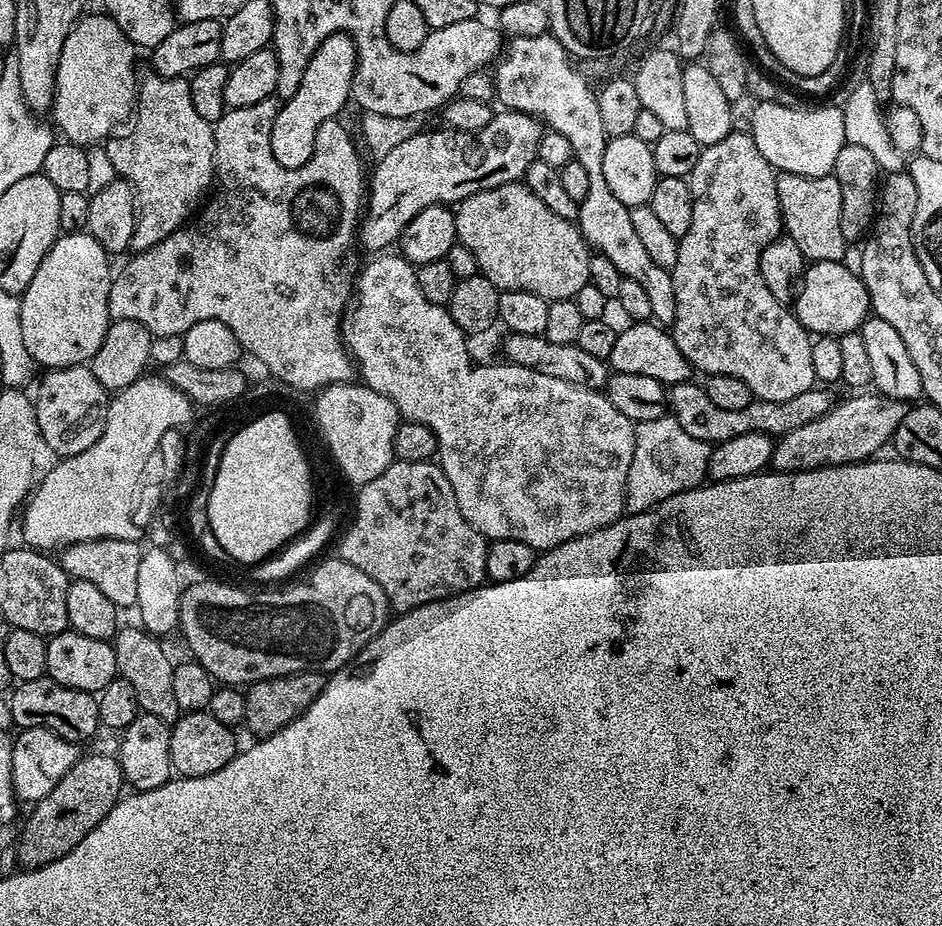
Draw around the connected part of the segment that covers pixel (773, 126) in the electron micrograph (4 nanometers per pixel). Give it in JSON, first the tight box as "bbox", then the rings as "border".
{"bbox":[750,100,846,176],"border":[[[762,100],[752,112],[750,134],[762,158],[770,162],[777,173],[789,172],[803,176],[826,176],[833,171],[835,158],[846,143],[844,110],[836,108],[807,108],[778,106],[772,100]]]}

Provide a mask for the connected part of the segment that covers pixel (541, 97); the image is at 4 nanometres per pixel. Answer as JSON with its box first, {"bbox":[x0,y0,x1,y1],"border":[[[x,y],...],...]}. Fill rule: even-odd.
{"bbox":[494,34,676,326],"border":[[[551,34],[534,38],[511,37],[503,49],[502,59],[495,65],[494,79],[496,100],[505,109],[525,112],[543,122],[551,131],[566,134],[574,150],[596,148],[592,153],[579,153],[578,156],[590,178],[590,190],[586,198],[579,200],[580,234],[599,255],[610,258],[623,279],[642,282],[642,290],[646,290],[650,298],[652,320],[661,326],[671,326],[676,313],[671,271],[656,265],[646,254],[646,249],[642,247],[642,241],[638,239],[638,233],[630,222],[632,209],[614,198],[610,185],[606,183],[606,174],[602,174],[602,158],[596,150],[606,147],[610,137],[602,130],[596,92],[589,79],[580,73],[562,42],[558,42],[558,38]]]}

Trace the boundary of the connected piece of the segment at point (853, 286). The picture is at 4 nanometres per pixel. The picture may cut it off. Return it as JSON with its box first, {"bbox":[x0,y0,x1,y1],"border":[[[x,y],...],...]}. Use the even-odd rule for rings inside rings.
{"bbox":[794,260,870,336],"border":[[[817,260],[805,267],[804,275],[798,284],[798,291],[794,296],[794,311],[802,326],[810,334],[816,336],[844,336],[847,332],[857,331],[861,324],[870,316],[868,291],[861,280],[859,271],[847,268],[847,263],[838,260]]]}

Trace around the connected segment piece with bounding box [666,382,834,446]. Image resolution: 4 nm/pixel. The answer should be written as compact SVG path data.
M695 382L671 385L666 392L666 404L670 409L670 415L678 422L678 426L682 426L682 430L686 430L686 434L690 434L690 438L704 440L713 446L751 432L761 432L773 438L782 437L798 426L822 418L834 405L834 399L828 393L831 391L820 386L813 386L794 398L786 398L786 402L753 399L752 404L745 406L743 410L712 408L714 402L708 404L710 398L704 400L706 394L700 396L702 391L703 387Z

